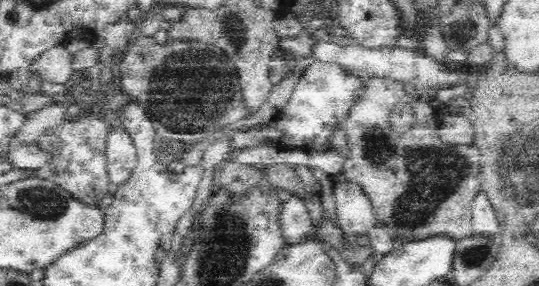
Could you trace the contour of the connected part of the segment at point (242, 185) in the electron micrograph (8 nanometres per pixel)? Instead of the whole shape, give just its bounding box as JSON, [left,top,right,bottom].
[217,162,263,193]

